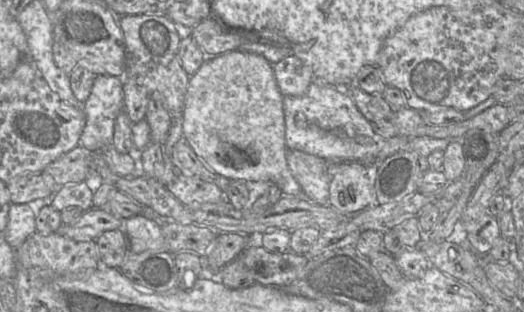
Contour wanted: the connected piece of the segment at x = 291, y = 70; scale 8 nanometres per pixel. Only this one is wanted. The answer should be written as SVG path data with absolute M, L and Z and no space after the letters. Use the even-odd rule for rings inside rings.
M294 54L273 65L274 77L283 97L300 97L313 81L311 68Z

